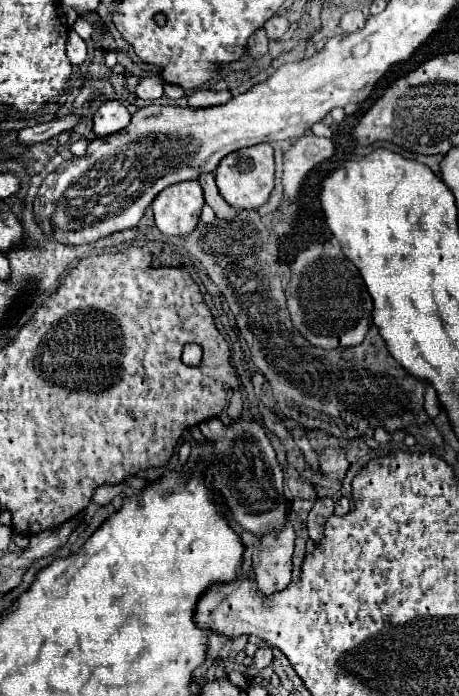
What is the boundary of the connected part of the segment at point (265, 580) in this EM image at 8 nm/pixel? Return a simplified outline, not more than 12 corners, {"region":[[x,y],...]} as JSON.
{"region":[[288,521],[252,555],[262,595],[290,585],[296,533]]}

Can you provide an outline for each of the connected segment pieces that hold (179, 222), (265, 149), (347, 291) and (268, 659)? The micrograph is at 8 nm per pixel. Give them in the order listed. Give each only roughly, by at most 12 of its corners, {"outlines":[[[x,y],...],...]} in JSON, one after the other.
{"outlines":[[[174,183],[152,201],[164,235],[194,231],[202,187]],[[268,143],[232,151],[216,171],[220,195],[258,209],[274,189]],[[336,243],[290,269],[294,327],[322,349],[360,345],[374,303]],[[270,647],[258,649],[252,667],[258,673],[272,663]]]}

